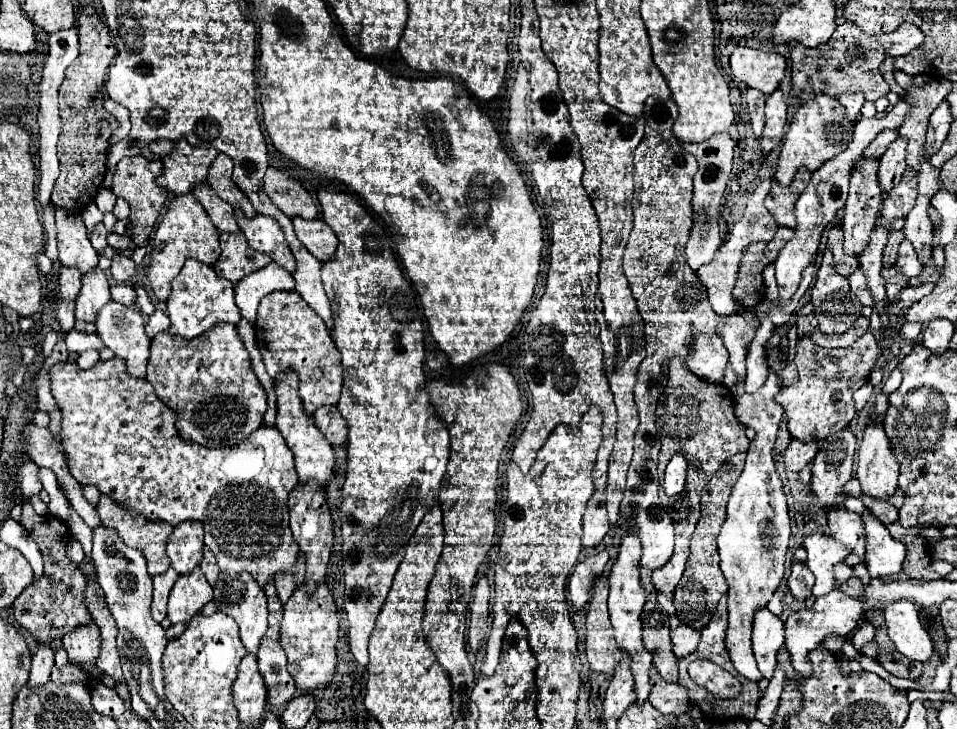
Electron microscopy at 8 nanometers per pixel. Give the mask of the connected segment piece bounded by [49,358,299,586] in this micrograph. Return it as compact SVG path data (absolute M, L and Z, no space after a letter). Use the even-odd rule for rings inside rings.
M113 358L113 360L107 360L107 362L97 362L93 368L89 370L81 370L73 360L67 360L67 362L61 362L61 364L55 364L49 368L49 376L51 376L51 394L61 410L61 442L63 442L63 448L65 448L65 456L69 460L69 470L73 474L73 478L77 482L81 482L83 486L85 484L91 484L95 486L101 494L107 494L111 496L115 502L119 502L121 506L125 506L127 510L133 510L137 514L143 514L145 518L149 520L163 520L163 522L169 522L171 526L177 526L179 522L185 522L185 520L197 520L197 522L203 522L203 528L205 528L205 546L217 556L217 564L221 570L247 570L249 574L253 574L253 578L265 586L269 582L269 578L275 578L277 572L285 572L289 570L295 560L297 560L297 552L299 552L299 546L295 546L295 540L291 538L291 528L289 528L289 508L287 508L287 496L289 492L295 488L297 484L297 474L295 474L295 466L293 466L293 458L291 458L291 450L287 450L287 444L283 442L283 436L279 434L279 430L273 426L259 426L259 430L255 434L251 434L251 438L245 438L243 442L239 442L239 446L235 448L219 448L219 450L211 450L211 448L203 448L199 444L189 444L189 442L183 442L175 430L175 416L173 416L173 410L161 402L157 396L155 396L155 390L153 386L145 380L145 378L131 378L127 376L125 372L125 362L121 358Z

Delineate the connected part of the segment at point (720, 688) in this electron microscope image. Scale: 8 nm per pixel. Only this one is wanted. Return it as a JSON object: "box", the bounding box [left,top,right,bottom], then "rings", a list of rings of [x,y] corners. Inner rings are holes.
{"box":[689,660,741,698],"rings":[[[711,660],[691,662],[689,676],[693,678],[693,682],[703,684],[711,694],[719,698],[735,698],[741,692],[741,682]]]}

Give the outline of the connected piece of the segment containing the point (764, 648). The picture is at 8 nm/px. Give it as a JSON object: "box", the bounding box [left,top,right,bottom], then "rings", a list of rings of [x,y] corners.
{"box":[753,608,785,680],"rings":[[[767,608],[757,610],[753,620],[753,652],[763,678],[771,680],[777,666],[777,652],[785,642],[783,620],[773,616]]]}

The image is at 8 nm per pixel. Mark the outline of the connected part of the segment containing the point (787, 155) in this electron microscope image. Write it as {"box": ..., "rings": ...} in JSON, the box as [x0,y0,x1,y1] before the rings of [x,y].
{"box":[775,94,855,186],"rings":[[[817,94],[815,98],[807,100],[793,116],[787,138],[783,142],[783,150],[779,156],[779,166],[775,172],[775,180],[783,186],[787,186],[797,168],[805,166],[811,172],[815,172],[823,162],[835,158],[835,154],[841,154],[847,148],[847,142],[851,142],[853,138],[853,126],[855,122],[851,122],[845,116],[843,106],[839,106],[837,98],[831,98],[827,94]]]}

